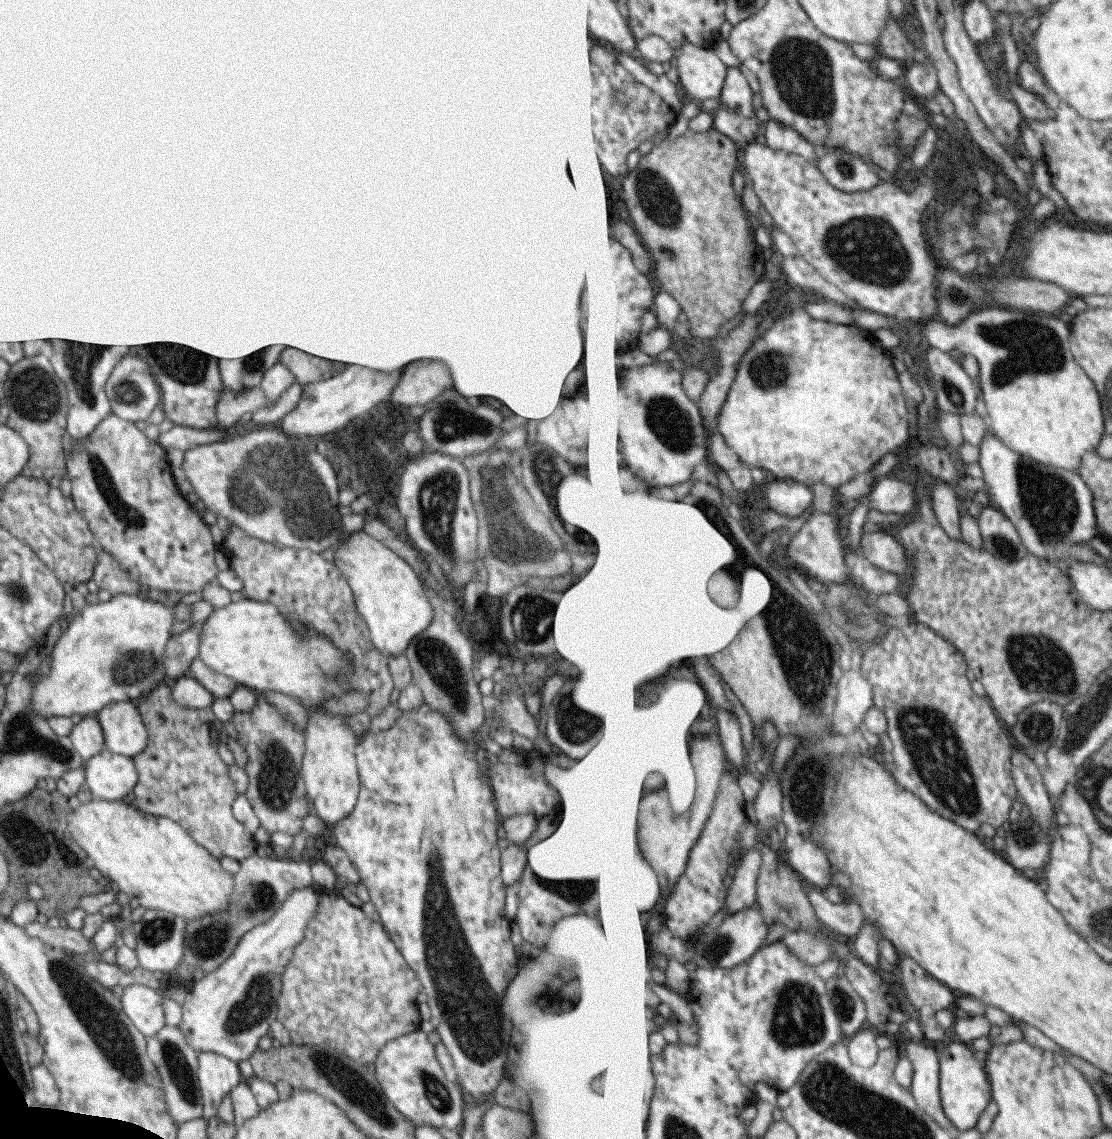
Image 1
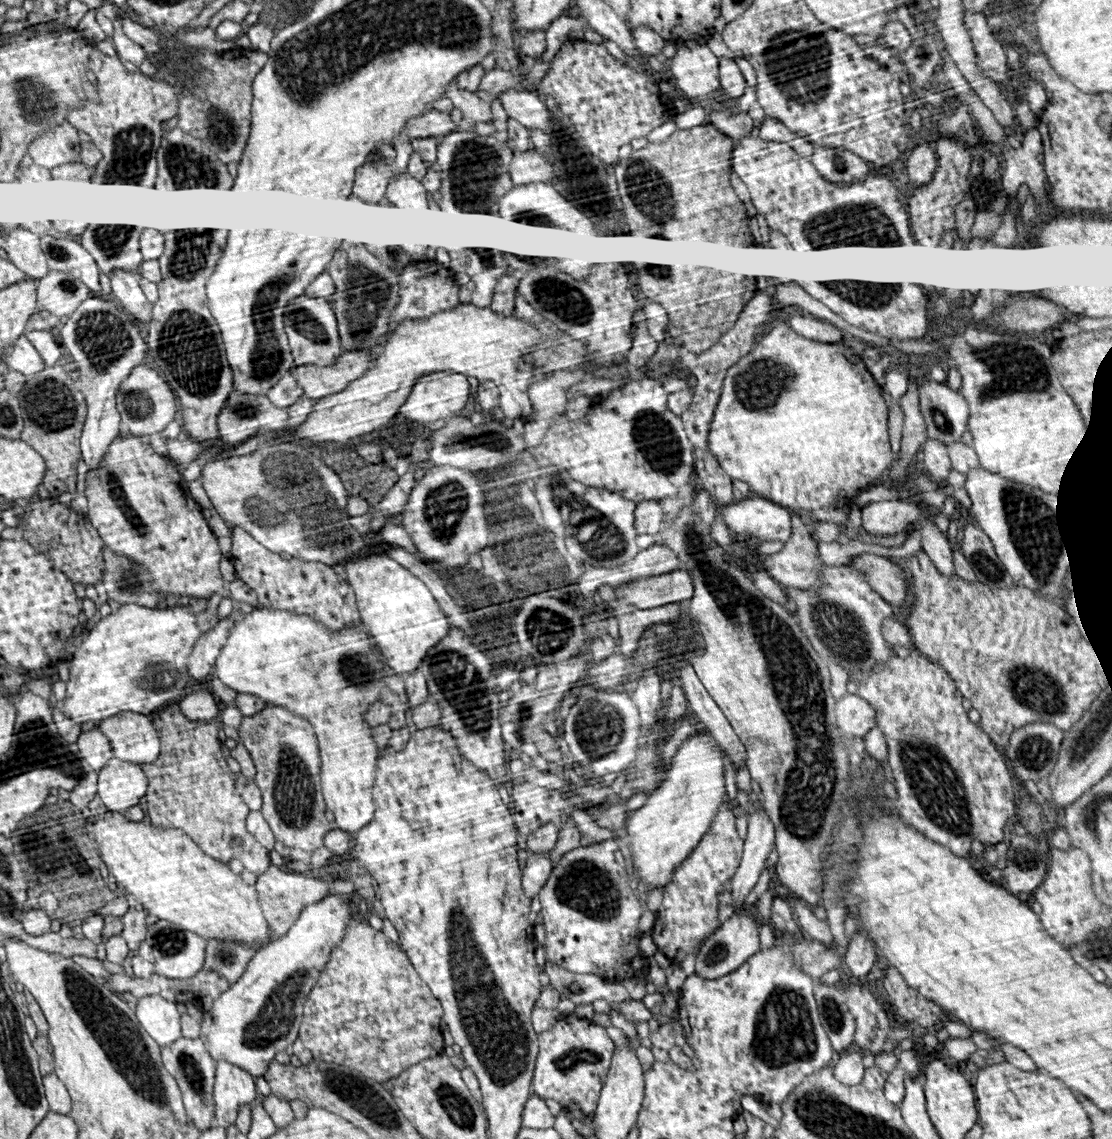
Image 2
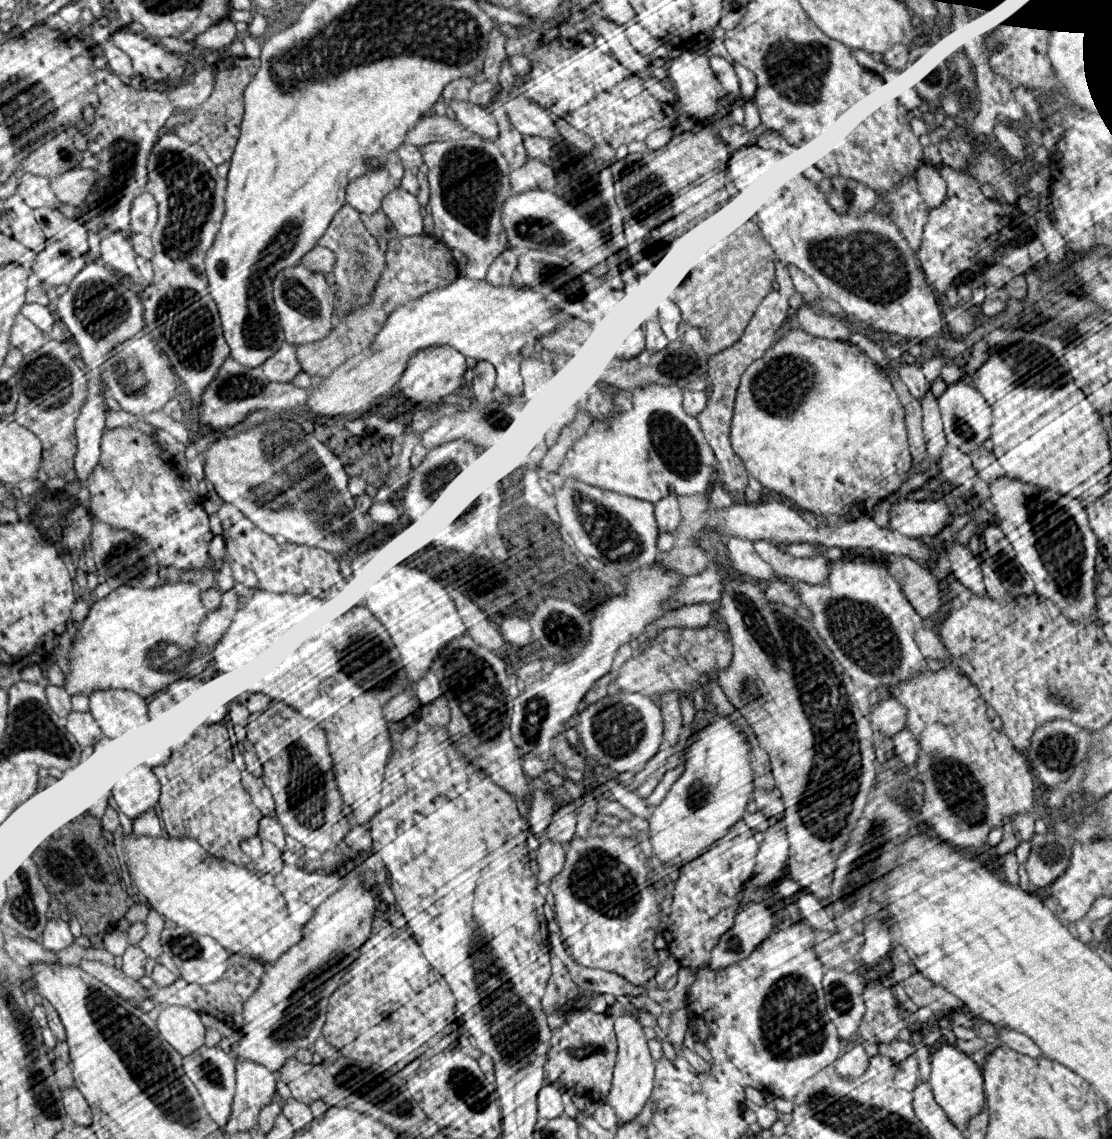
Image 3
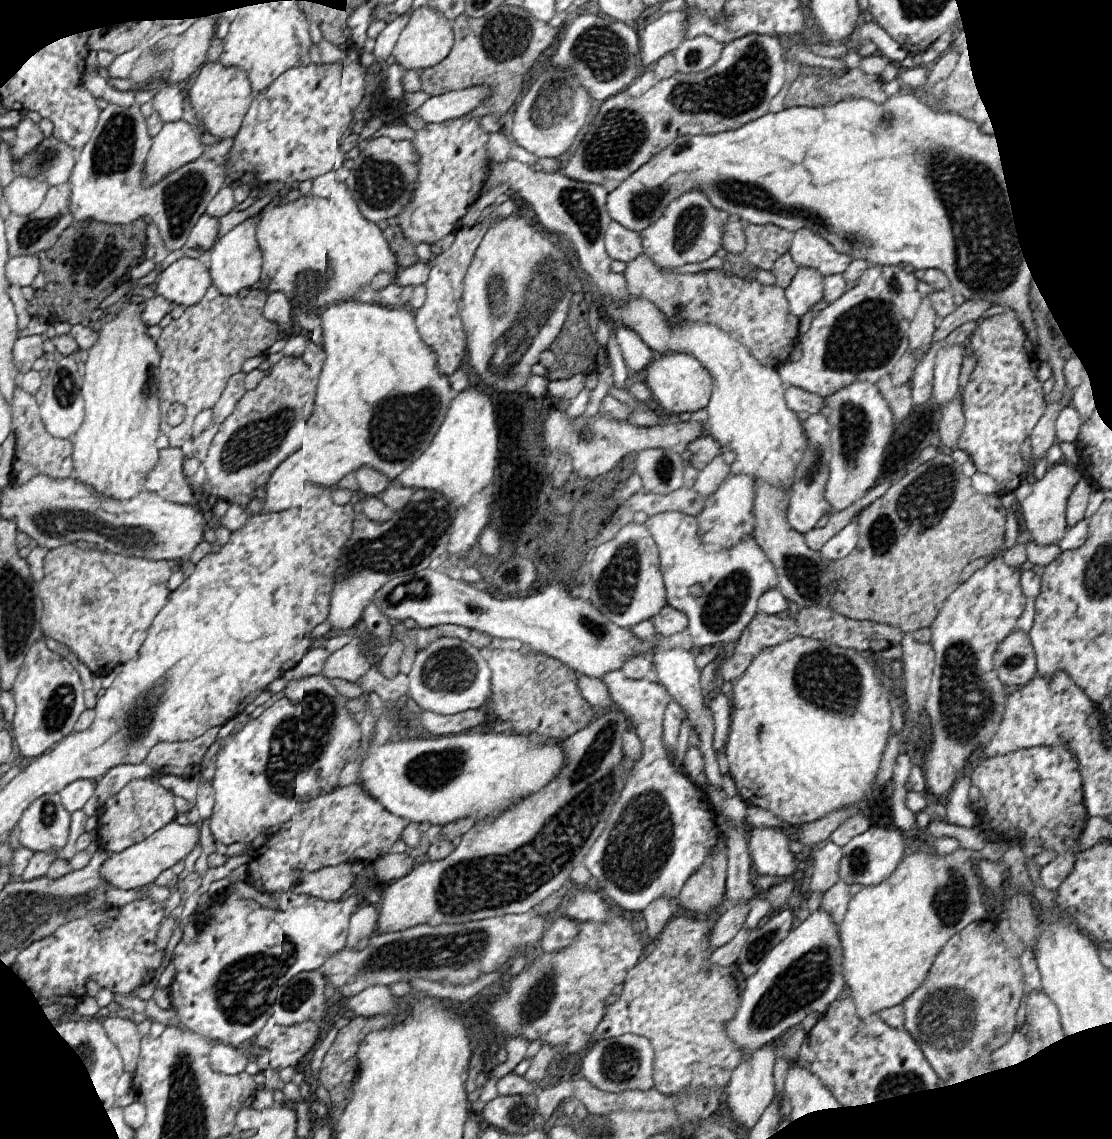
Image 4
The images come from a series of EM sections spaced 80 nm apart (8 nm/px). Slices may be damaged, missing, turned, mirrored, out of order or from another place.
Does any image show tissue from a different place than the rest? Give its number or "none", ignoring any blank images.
none

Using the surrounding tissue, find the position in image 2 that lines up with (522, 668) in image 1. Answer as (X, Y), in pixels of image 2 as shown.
(532, 679)

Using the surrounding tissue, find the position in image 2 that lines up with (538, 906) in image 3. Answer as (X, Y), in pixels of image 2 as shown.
(529, 915)

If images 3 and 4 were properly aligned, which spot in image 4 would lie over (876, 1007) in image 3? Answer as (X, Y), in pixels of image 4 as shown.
(299, 1029)

